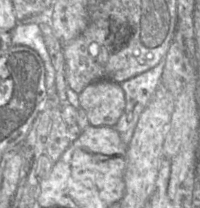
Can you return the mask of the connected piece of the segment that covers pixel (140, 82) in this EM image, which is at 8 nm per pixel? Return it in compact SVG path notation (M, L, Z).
M162 59L153 68L119 83L125 94L125 107L113 127L126 146L131 141L141 113L161 83L164 65L165 59Z

